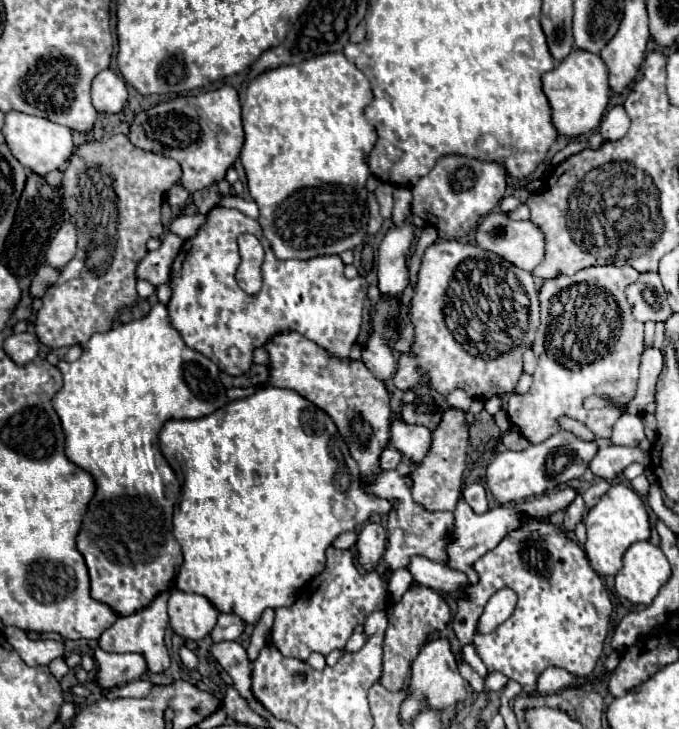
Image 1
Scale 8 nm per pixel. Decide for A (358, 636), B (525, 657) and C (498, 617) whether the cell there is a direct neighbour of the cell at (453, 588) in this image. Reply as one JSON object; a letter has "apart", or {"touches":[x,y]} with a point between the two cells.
{"A":"apart","B":{"touches":[465,593]},"C":"apart"}

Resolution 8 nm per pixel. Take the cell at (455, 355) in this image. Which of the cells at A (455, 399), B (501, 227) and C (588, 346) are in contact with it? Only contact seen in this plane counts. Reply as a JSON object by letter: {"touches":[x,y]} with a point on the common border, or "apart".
{"A":{"touches":[462,390]},"B":{"touches":[500,257]},"C":{"touches":[539,315]}}

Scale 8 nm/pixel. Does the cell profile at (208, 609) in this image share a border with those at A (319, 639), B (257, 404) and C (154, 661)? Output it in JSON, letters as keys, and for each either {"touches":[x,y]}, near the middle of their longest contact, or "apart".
{"A":"apart","B":{"touches":[199,594]},"C":{"touches":[167,608]}}

